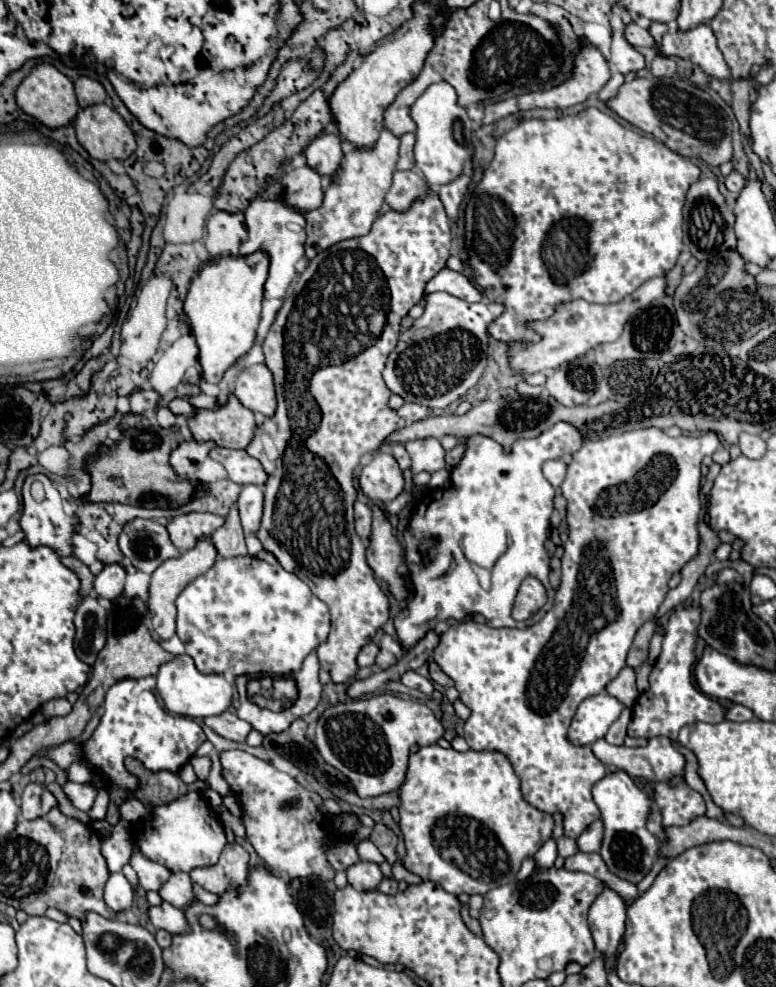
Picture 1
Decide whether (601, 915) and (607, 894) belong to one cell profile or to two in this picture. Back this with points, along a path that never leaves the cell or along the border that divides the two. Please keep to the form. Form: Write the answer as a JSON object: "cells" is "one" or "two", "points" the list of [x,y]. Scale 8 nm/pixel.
{"cells":"one","points":[[602,904]]}

